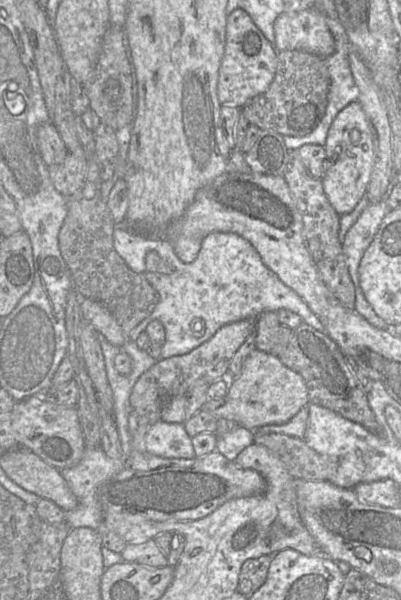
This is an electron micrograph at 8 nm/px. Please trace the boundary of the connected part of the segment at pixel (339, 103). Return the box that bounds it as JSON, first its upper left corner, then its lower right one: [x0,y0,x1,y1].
[283,53,358,150]

